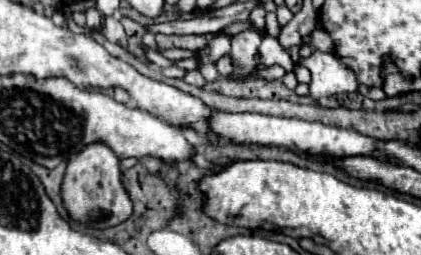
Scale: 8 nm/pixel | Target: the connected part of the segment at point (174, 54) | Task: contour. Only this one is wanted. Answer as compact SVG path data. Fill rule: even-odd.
M170 49L170 50L160 50L159 51L164 57L168 59L178 60L184 58L193 58L195 57L197 51L190 51L184 49Z

